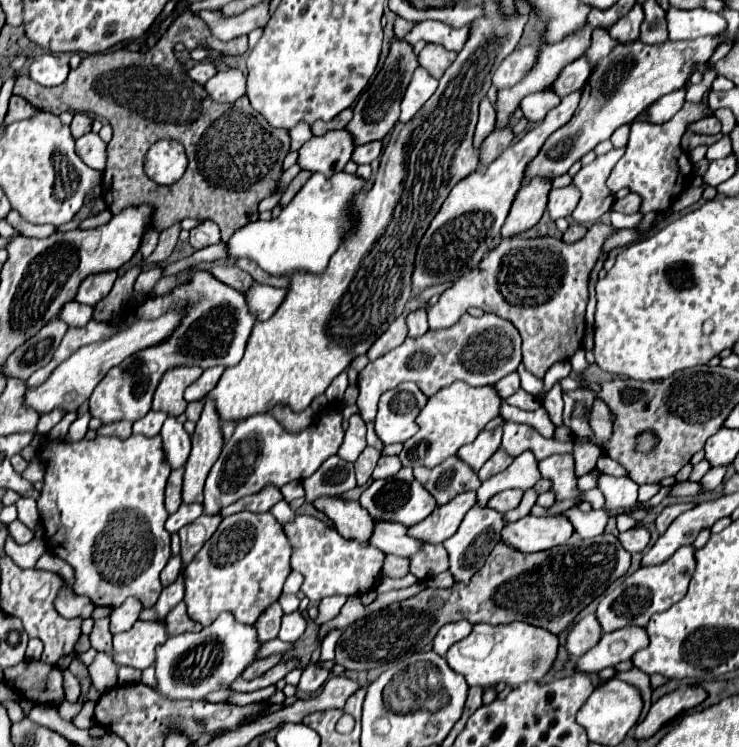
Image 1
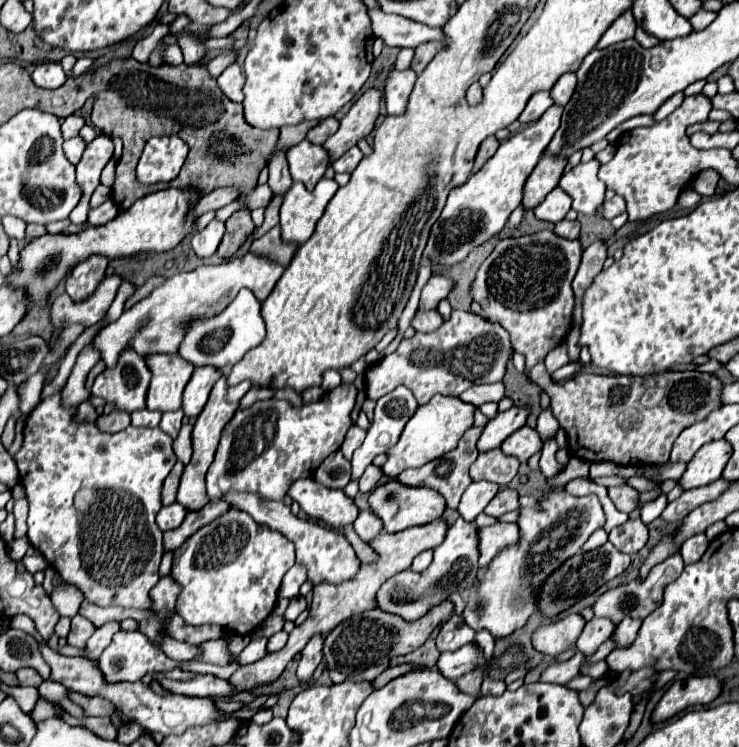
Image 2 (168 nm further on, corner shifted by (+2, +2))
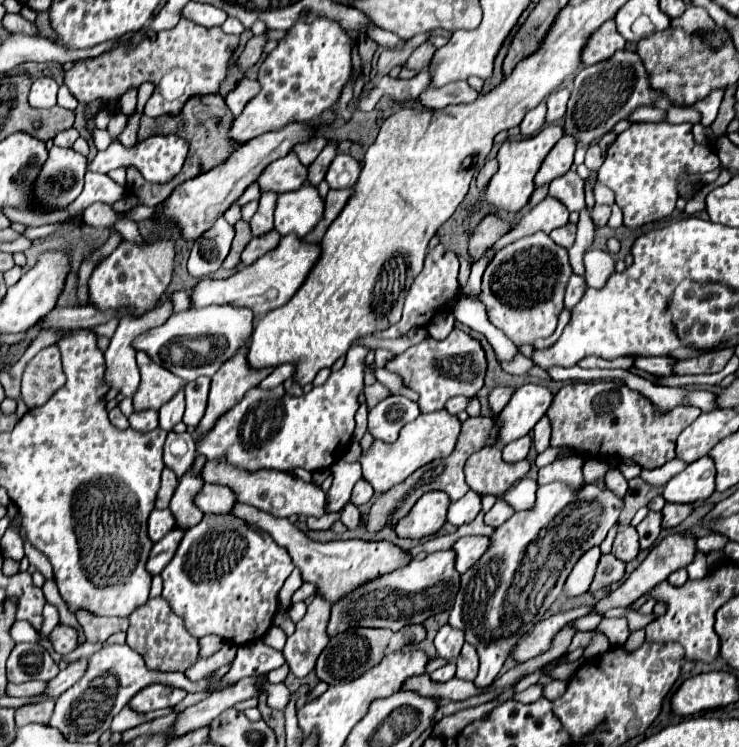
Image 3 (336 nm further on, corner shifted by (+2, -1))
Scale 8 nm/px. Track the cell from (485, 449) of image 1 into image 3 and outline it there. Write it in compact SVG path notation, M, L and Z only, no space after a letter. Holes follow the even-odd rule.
M522 385L500 415L500 437L498 445L506 445L514 439L528 435L534 425L546 415L554 395L542 385Z

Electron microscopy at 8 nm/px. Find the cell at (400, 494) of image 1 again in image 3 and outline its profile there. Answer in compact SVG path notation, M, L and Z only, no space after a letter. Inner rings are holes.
M430 491L418 499L412 511L398 523L398 537L422 539L434 535L446 521L446 509L450 505L450 497L442 491Z

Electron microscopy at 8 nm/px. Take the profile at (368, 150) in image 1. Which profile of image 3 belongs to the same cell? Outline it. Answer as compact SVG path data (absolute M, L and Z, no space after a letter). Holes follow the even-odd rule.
M338 153L326 173L326 183L330 185L330 189L348 189L356 185L358 175L360 175L358 161L352 159L350 155Z

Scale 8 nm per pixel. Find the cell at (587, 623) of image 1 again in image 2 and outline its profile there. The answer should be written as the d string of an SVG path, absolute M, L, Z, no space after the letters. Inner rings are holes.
M572 614L548 626L540 626L532 636L534 648L548 656L558 656L566 650L572 650L576 648L576 642L584 626L586 626L586 620L582 620L580 614Z

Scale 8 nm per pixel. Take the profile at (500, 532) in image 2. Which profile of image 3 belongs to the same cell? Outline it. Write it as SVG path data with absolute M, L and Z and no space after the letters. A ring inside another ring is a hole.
M462 537L450 549L456 553L456 571L466 573L488 549L488 537Z

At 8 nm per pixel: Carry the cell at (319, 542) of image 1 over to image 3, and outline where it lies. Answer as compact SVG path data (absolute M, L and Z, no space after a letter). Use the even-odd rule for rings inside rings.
M206 483L202 485L202 491L198 491L198 495L194 497L194 503L202 513L230 513L236 497L228 487Z

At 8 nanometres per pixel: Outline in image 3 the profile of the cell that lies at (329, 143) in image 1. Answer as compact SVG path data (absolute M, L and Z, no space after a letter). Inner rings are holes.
M294 153L272 161L262 175L258 177L258 185L260 185L260 193L286 193L286 191L294 191L300 189L300 185L306 181L306 173L308 169L298 161L298 157Z

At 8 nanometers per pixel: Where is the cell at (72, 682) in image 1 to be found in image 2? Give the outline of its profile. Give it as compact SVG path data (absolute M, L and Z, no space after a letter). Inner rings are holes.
M44 680L38 688L39 694L49 701L61 701L68 697L69 690L60 683Z

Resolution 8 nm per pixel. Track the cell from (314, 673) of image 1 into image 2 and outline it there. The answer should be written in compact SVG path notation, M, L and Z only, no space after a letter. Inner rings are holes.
M312 636L312 640L300 652L302 658L300 658L296 674L298 674L298 680L302 684L308 684L312 680L312 674L314 674L314 670L318 668L320 660L322 660L322 644L324 644L322 636Z

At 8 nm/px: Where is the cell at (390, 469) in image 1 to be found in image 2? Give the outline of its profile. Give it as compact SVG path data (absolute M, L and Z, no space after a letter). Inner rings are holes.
M370 464L370 466L364 470L362 478L360 478L360 490L362 490L362 492L370 492L370 490L378 484L380 478L382 478L382 468Z

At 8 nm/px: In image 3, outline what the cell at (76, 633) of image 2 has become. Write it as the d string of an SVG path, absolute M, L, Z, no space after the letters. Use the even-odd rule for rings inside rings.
M58 623L52 629L52 633L48 635L48 639L50 639L54 651L60 653L60 655L68 655L70 651L76 649L76 631L72 627L62 625L62 623Z

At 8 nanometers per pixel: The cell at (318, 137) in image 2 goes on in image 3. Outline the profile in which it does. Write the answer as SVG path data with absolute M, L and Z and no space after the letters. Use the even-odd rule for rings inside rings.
M312 137L312 139L306 141L306 143L298 143L298 147L294 147L294 153L298 155L300 163L308 167L308 165L320 155L320 151L324 149L324 145L326 145L326 139Z

